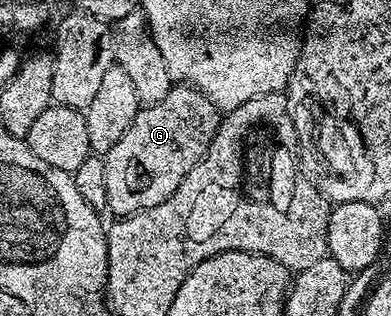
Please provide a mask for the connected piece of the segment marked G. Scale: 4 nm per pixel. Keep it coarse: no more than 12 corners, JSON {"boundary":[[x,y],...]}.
{"boundary":[[175,85],[104,152],[114,216],[163,205],[222,112]]}

